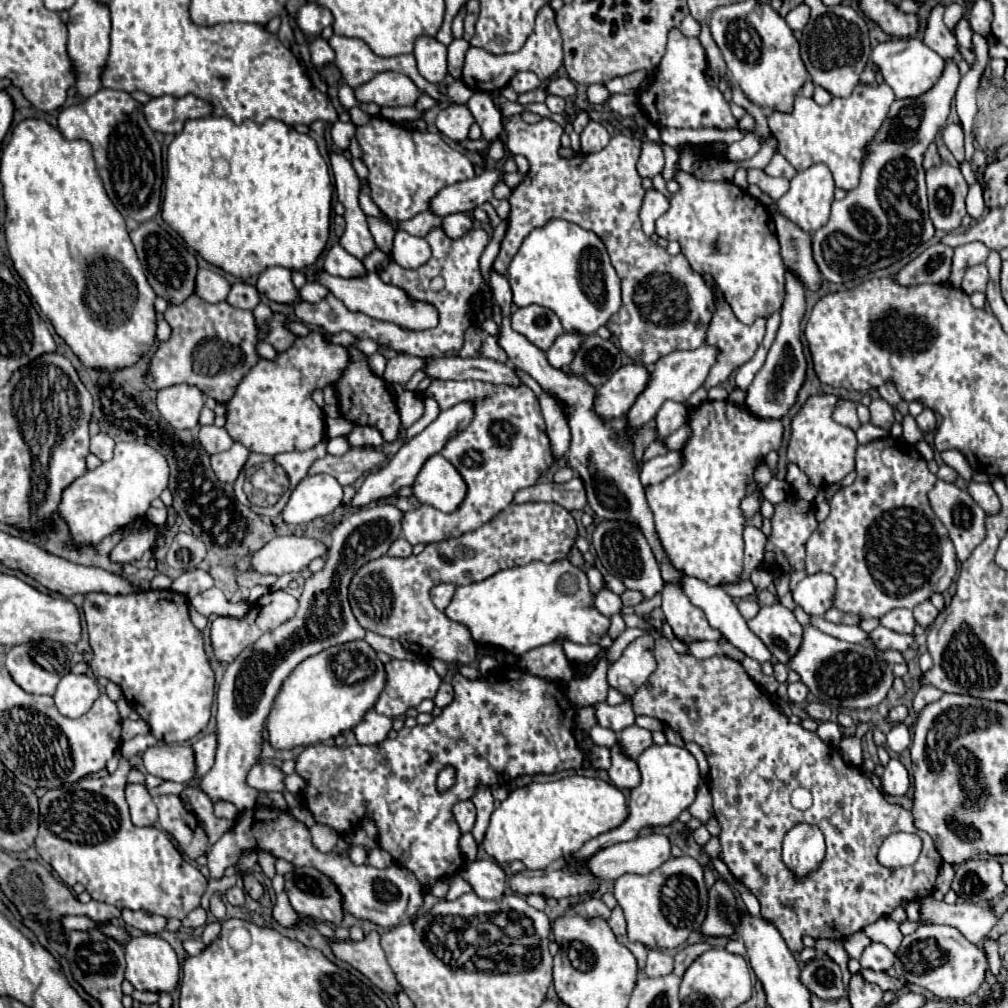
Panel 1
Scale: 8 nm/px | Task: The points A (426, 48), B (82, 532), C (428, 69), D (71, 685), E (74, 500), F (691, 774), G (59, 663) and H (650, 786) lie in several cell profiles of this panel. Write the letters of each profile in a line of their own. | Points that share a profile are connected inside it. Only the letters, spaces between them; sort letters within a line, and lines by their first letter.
A C
B E
D
F H
G

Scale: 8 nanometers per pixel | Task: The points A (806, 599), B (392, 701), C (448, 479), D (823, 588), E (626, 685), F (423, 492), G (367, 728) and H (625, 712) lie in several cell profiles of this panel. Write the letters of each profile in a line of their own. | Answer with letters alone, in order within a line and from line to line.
A D
B
C F
E
G
H

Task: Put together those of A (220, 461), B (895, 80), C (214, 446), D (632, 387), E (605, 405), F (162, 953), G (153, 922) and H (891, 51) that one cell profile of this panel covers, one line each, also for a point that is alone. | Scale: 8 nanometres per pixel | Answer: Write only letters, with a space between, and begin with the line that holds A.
A
B H
C
D E
F
G

